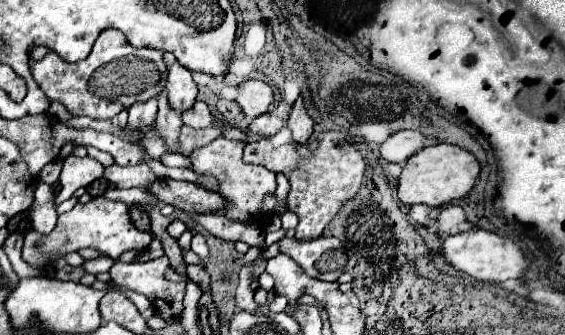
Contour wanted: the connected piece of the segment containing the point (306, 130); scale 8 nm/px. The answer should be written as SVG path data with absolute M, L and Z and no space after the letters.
M297 98L297 102L293 104L293 110L291 110L291 116L289 116L287 126L291 128L293 140L297 144L307 144L309 142L309 138L313 134L313 120L307 114L307 108L305 108L303 98Z

